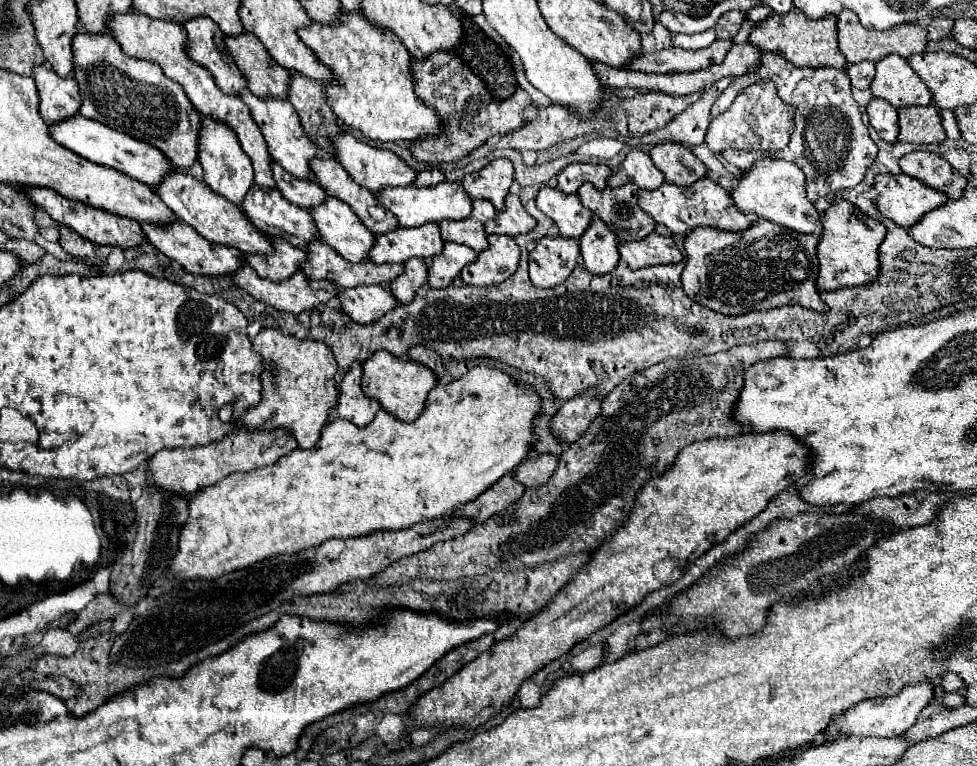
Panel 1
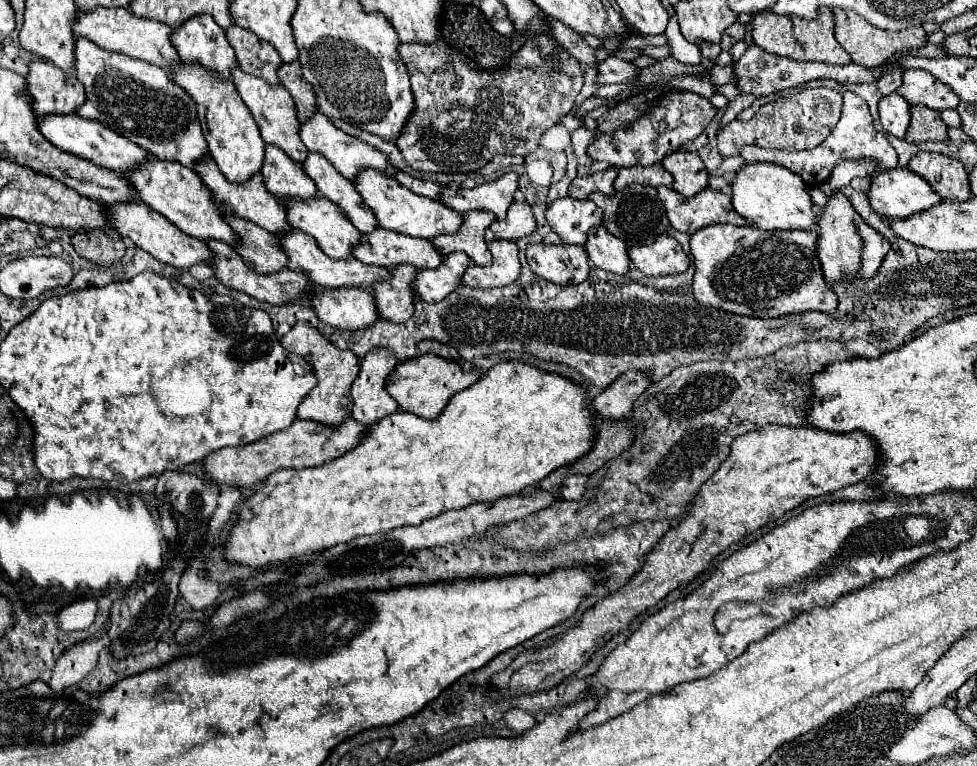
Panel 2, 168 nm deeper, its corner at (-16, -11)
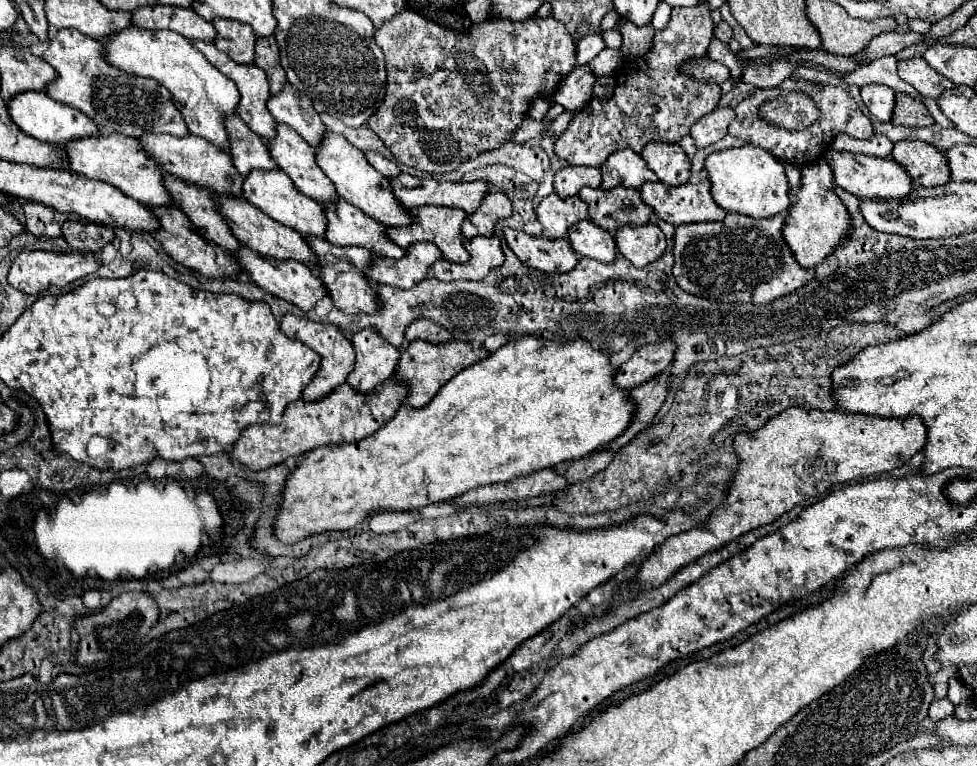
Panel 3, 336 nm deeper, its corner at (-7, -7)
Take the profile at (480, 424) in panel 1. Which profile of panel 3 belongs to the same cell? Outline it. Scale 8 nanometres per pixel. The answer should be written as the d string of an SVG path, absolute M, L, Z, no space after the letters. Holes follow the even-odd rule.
M521 337L517 341L509 341L503 347L499 347L493 355L489 355L487 359L477 361L475 365L467 367L463 373L455 375L447 385L443 385L439 389L439 393L433 397L433 401L429 405L425 405L421 409L411 409L409 405L401 405L399 411L395 413L395 417L389 419L373 435L369 435L361 441L355 441L355 443L347 443L343 447L321 447L321 449L309 451L307 455L301 455L299 463L295 465L295 469L289 473L289 477L285 481L283 497L277 507L277 517L271 525L273 535L281 543L297 543L299 539L305 539L315 533L349 531L351 527L363 523L371 513L377 513L377 511L411 511L417 507L425 507L431 503L441 503L441 501L459 497L459 495L467 493L469 489L475 489L481 485L491 485L491 483L499 483L499 481L505 483L505 481L511 481L511 479L517 479L523 475L533 475L535 471L541 471L547 467L555 467L561 461L587 457L593 451L597 451L599 447L617 439L625 431L625 427L629 425L629 421L633 417L633 403L621 389L613 387L613 375L615 375L615 369L609 365L609 355L603 351L591 349L591 345L581 339L565 343L565 345L559 345L553 341L541 341L535 337Z

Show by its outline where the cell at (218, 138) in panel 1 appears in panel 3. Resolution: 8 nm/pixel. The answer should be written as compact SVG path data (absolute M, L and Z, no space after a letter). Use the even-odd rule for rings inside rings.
M129 27L115 33L109 41L105 39L101 43L111 65L133 75L151 77L171 91L175 105L183 113L189 133L207 139L223 151L229 151L231 141L227 135L225 119L229 115L235 115L235 107L239 105L239 91L235 83L231 83L231 79L227 79L219 69L207 63L207 59L201 55L199 49L195 49L189 39L167 29L147 31L141 27Z

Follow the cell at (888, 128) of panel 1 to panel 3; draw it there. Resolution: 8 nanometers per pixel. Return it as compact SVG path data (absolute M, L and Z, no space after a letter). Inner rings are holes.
M865 85L861 87L861 97L865 105L869 107L871 115L875 115L879 121L891 121L893 105L895 105L895 91L885 85Z

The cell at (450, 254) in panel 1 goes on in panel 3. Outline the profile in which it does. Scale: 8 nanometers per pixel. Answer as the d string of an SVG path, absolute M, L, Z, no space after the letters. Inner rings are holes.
M415 243L407 249L407 257L395 261L387 257L377 257L367 271L373 283L387 283L391 287L411 289L419 281L427 279L435 261L443 259L441 251L431 243Z

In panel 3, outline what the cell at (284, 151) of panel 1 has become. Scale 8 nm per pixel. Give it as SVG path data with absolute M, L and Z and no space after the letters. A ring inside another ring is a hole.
M193 41L193 45L207 57L207 61L211 65L215 65L223 75L227 75L229 79L235 81L239 93L241 93L241 101L239 101L239 107L237 107L237 115L257 133L261 135L263 139L273 139L275 137L275 131L277 131L277 123L273 119L273 115L267 111L267 99L271 97L269 93L269 83L267 83L267 75L265 71L261 71L257 65L239 65L235 61L231 61L225 53L221 53L213 43L205 43L205 41Z

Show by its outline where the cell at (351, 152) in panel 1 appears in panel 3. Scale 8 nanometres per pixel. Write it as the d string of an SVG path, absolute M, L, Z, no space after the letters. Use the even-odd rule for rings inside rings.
M285 85L279 95L271 95L267 109L277 123L289 125L311 147L319 147L319 139L323 139L323 131L327 131L327 127L313 109L311 99L303 97L293 85Z

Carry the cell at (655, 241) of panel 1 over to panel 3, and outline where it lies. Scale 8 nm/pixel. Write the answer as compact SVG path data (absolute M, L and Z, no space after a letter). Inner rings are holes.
M653 223L643 227L623 227L615 233L615 241L623 257L635 267L647 267L655 263L655 259L659 259L667 247L663 231Z

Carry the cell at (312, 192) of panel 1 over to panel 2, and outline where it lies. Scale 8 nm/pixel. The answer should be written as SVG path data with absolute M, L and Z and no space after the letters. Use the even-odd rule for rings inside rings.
M266 145L266 155L260 173L264 177L266 189L272 195L298 195L300 199L318 195L312 179L308 179L308 175L300 171L300 165L292 161L284 151L280 151L276 145Z

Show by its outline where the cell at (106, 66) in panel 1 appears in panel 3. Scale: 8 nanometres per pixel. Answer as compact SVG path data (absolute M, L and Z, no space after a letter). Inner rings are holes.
M59 29L57 37L49 41L43 59L59 73L59 79L47 87L47 95L83 111L105 135L121 133L141 137L145 133L169 133L185 137L189 133L181 111L173 105L171 93L153 79L111 67L111 63L105 61L99 41L75 29Z

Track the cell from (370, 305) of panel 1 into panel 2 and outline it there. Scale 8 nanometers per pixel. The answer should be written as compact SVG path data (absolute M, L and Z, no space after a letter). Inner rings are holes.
M312 283L308 301L316 317L336 329L356 331L380 319L372 295L364 289L356 287L330 289Z

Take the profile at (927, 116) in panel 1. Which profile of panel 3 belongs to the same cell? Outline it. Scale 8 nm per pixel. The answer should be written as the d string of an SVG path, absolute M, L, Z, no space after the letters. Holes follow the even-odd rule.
M897 93L895 99L895 111L891 123L903 125L903 127L927 127L933 125L933 117L929 115L927 107L921 101L915 101L913 97L905 93Z

